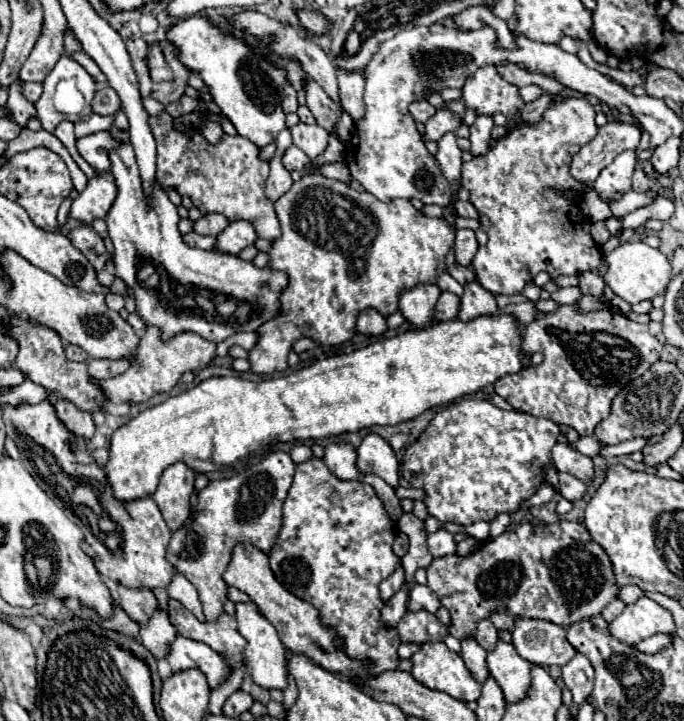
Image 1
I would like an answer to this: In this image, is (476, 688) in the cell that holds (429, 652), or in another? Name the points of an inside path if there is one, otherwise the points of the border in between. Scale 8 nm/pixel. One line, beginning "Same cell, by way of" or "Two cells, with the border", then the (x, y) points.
Same cell, by way of (462, 676)

